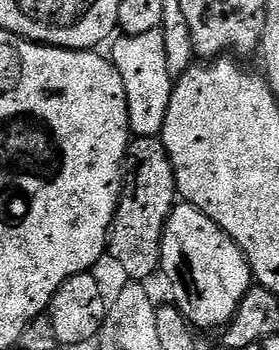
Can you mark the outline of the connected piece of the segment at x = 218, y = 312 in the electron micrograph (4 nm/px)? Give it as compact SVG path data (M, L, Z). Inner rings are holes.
M184 201L174 206L173 212L169 214L169 219L165 223L165 232L161 242L160 268L176 280L179 297L181 297L178 307L197 329L201 327L221 329L228 325L235 317L243 297L255 283L253 271L235 240L214 219L207 217L199 208L192 207Z

